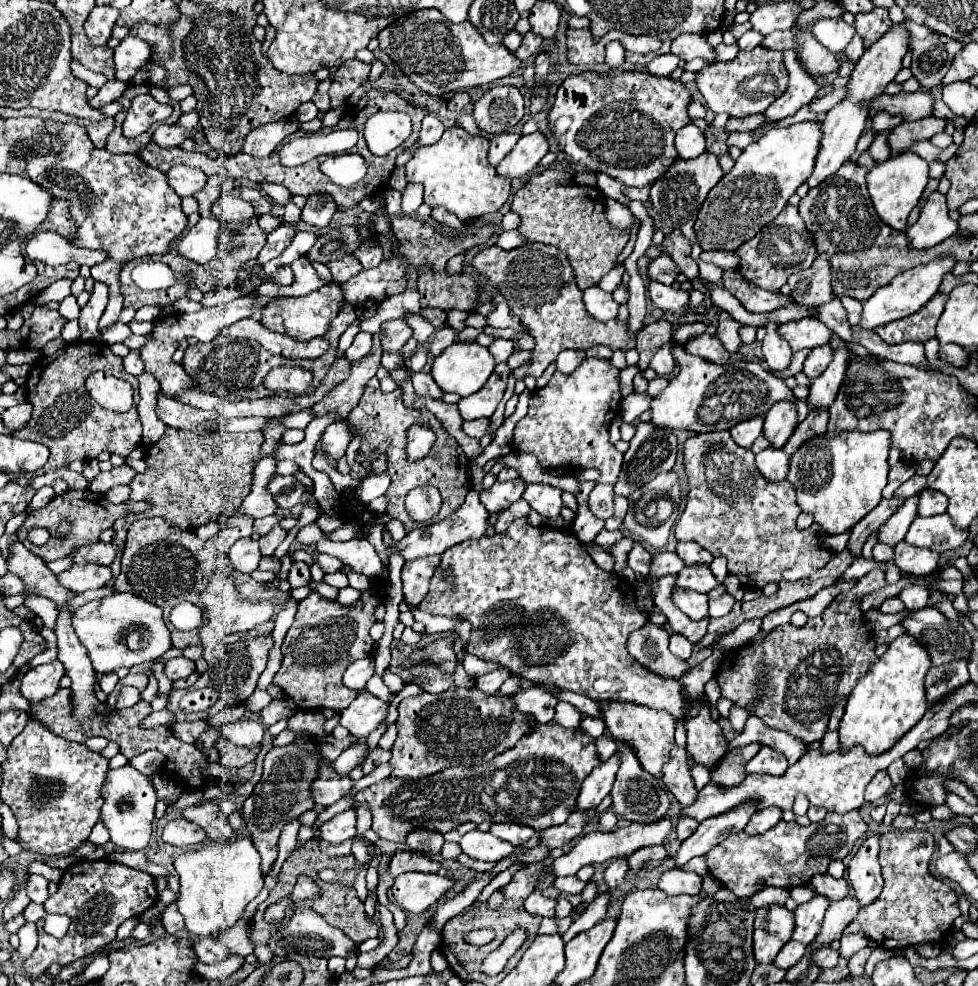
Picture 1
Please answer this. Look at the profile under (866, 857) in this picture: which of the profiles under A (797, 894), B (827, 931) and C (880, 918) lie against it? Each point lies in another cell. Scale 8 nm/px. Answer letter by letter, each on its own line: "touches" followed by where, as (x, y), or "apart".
A: apart
B: touches (856, 901)
C: touches (881, 874)

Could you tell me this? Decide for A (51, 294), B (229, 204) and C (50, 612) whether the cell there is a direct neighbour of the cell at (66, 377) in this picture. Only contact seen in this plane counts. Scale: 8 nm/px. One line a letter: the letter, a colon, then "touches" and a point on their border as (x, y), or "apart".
A: apart
B: apart
C: apart

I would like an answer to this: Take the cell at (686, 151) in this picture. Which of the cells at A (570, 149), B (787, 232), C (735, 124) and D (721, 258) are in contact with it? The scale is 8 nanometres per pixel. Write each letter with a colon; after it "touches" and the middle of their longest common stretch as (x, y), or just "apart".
A: touches (674, 138)
B: apart
C: apart
D: apart

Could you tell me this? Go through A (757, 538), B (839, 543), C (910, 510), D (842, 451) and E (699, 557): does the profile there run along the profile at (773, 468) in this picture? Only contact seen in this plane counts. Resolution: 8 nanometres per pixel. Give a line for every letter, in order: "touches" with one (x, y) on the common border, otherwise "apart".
A: touches (762, 474)
B: apart
C: apart
D: touches (787, 467)
E: apart

